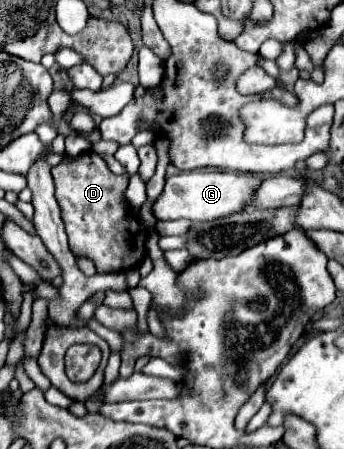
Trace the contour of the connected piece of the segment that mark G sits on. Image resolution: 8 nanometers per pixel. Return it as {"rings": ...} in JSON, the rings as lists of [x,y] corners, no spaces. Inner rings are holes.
{"rings":[[[189,171],[171,175],[165,179],[165,187],[161,195],[153,201],[151,213],[159,221],[169,219],[189,219],[189,221],[211,221],[219,219],[223,215],[237,213],[239,209],[245,209],[251,203],[251,195],[255,191],[255,185],[259,185],[257,175],[237,175],[237,173],[223,173],[223,171]]]}

